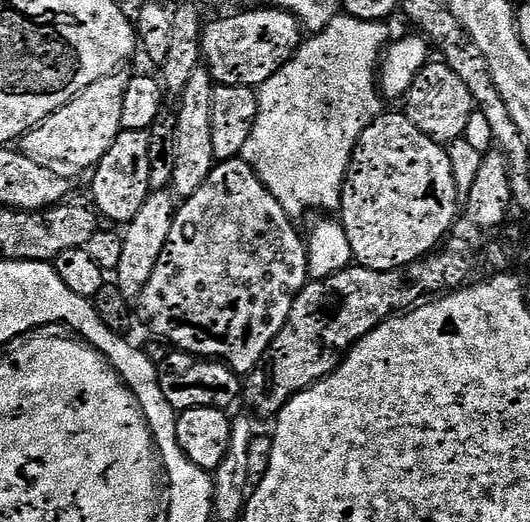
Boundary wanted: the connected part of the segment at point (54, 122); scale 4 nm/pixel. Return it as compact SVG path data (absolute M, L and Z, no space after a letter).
M111 74L92 82L88 90L69 100L63 108L44 118L44 122L26 133L20 141L21 151L47 166L93 169L104 158L104 154L108 154L118 133L123 131L122 115L127 81L125 75Z

